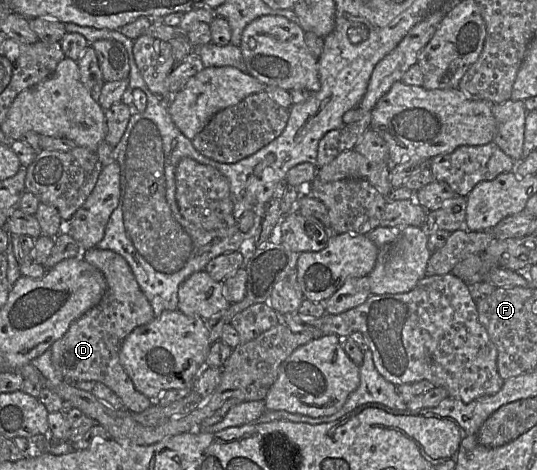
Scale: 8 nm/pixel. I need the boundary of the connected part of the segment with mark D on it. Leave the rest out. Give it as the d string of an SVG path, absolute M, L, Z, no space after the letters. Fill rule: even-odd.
M97 248L82 252L81 257L103 273L107 289L101 301L72 322L67 332L52 344L52 363L65 380L102 382L122 399L125 409L131 413L143 412L155 400L135 388L120 363L120 349L133 329L155 318L153 308L124 257L114 251Z

